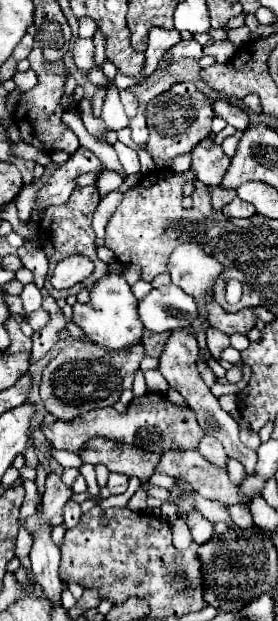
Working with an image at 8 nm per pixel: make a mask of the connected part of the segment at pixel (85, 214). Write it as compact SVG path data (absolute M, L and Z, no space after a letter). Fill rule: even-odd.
M77 186L71 194L71 198L63 204L63 206L49 206L39 222L39 242L43 246L43 252L47 254L49 258L49 276L55 268L55 264L69 256L69 254L85 254L93 260L95 264L95 270L91 272L91 276L85 278L83 286L85 288L91 288L91 284L95 284L95 280L99 280L101 276L105 276L109 272L109 266L105 262L101 262L97 258L97 244L95 244L95 232L91 228L91 216L93 216L93 210L97 208L101 196L97 192L97 186Z

